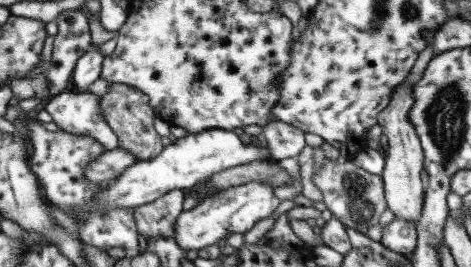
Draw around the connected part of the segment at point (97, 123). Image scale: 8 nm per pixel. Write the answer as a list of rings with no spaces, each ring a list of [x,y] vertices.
[[[65,91],[53,96],[51,100],[41,105],[41,107],[51,114],[52,121],[58,125],[59,130],[75,135],[91,136],[99,143],[105,145],[105,150],[111,150],[117,147],[117,135],[105,122],[101,107],[99,107],[99,100],[101,100],[101,96],[89,93],[89,91],[86,93]]]

